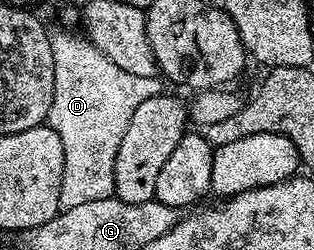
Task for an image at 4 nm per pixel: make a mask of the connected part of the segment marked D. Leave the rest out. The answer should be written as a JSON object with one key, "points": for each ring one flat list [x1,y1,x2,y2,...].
{"points":[[53,27,48,33,54,50,54,102,46,124,55,130,58,138,62,138,64,165,60,206,66,209,82,206,86,202,107,200,113,195,114,158,118,158,118,146,122,146,122,134,126,134,126,126,130,126,134,110,138,110,146,98,161,95,162,88,161,81,155,75,126,74,122,66,114,66,114,62,110,62,110,58,106,58,106,54,98,51,86,38,75,36,67,27,59,27]]}

